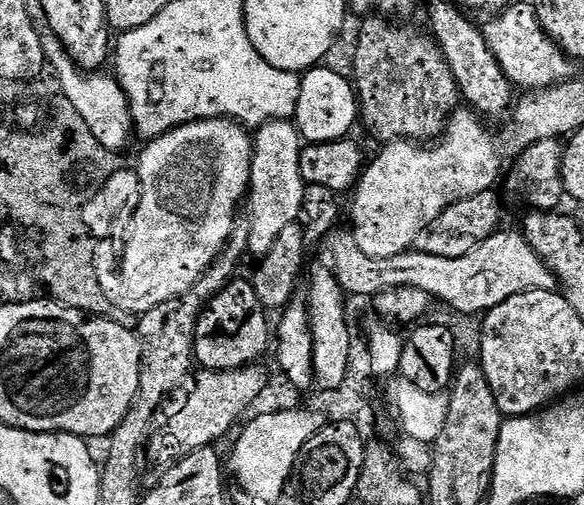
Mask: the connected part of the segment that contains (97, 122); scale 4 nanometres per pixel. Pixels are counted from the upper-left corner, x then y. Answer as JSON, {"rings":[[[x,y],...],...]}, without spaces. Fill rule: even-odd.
{"rings":[[[46,33],[41,39],[43,44],[43,52],[45,53],[45,61],[48,69],[57,73],[57,82],[61,85],[60,93],[67,100],[71,100],[71,104],[75,104],[75,112],[79,112],[79,116],[83,116],[83,124],[87,124],[87,128],[91,128],[91,136],[95,136],[95,140],[99,140],[99,144],[103,144],[111,152],[118,152],[123,149],[129,142],[129,137],[134,137],[135,127],[133,117],[129,111],[129,97],[123,92],[120,82],[116,77],[105,75],[105,72],[86,72],[81,67],[73,63],[73,57],[65,51],[65,46],[54,34]]]}

